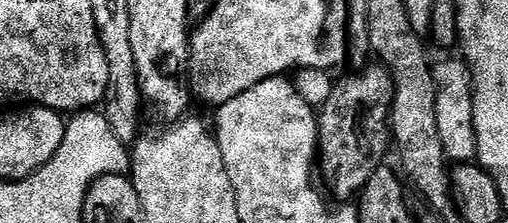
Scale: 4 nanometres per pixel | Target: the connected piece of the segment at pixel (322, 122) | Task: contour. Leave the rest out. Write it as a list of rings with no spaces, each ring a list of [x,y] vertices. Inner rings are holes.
[[[368,64],[351,73],[355,74],[334,83],[329,100],[325,100],[317,114],[317,170],[329,194],[331,189],[330,197],[339,198],[335,200],[351,200],[362,194],[363,186],[369,184],[369,176],[384,165],[387,146],[389,150],[391,105],[395,99],[391,73],[382,64]]]

